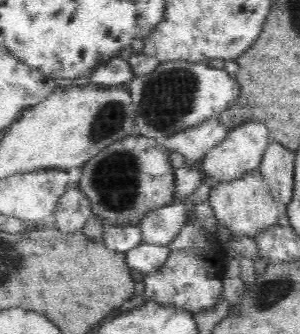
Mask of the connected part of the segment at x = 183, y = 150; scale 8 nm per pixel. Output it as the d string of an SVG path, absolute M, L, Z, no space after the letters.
M217 116L194 127L176 132L176 135L164 141L164 147L182 155L188 166L200 167L200 161L210 149L226 139L229 130Z

